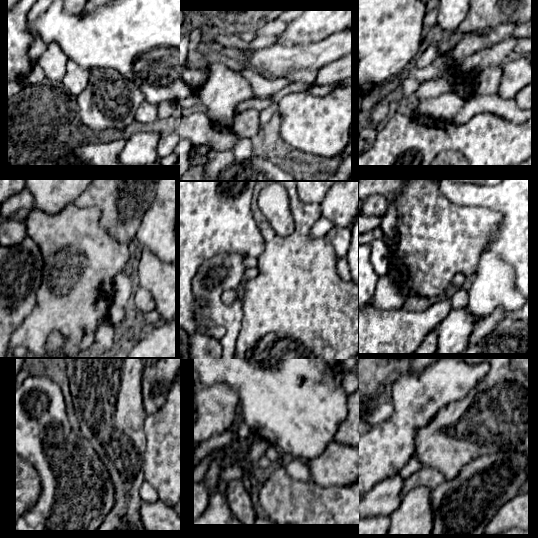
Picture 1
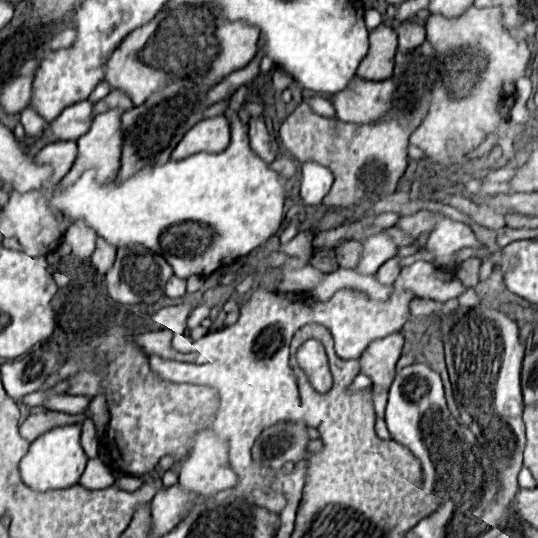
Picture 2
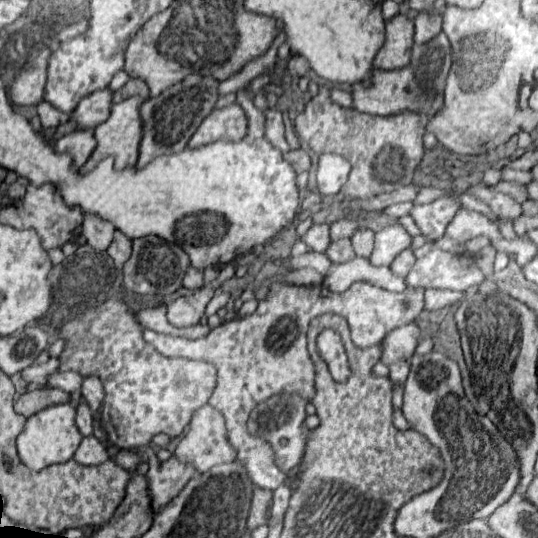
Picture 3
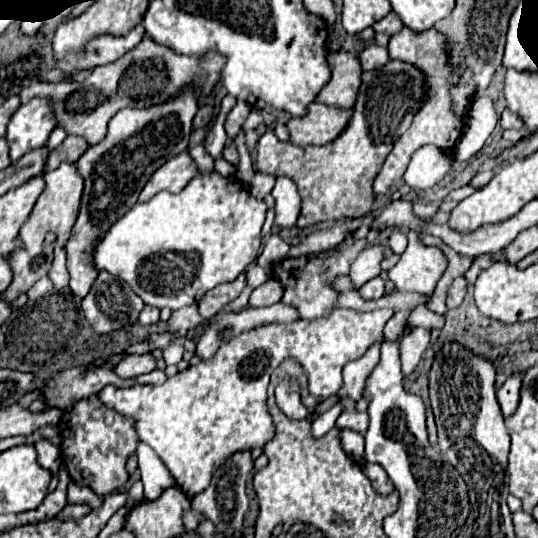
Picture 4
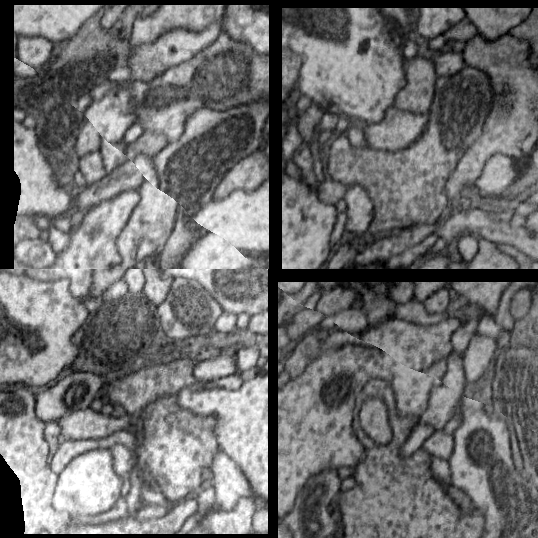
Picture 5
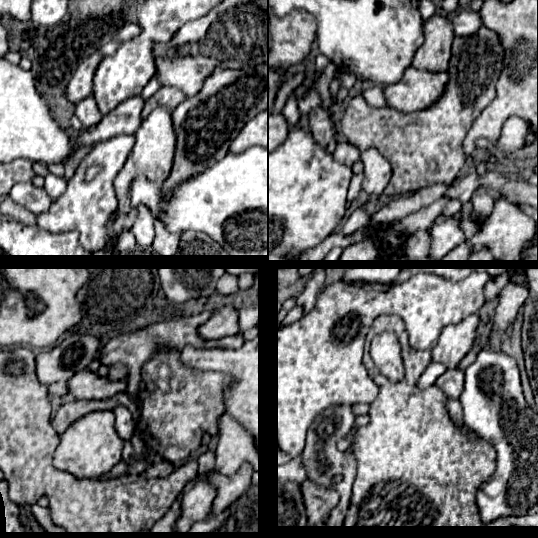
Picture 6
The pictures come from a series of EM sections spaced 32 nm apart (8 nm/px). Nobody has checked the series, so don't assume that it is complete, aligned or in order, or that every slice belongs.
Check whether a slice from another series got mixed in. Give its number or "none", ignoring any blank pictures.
none

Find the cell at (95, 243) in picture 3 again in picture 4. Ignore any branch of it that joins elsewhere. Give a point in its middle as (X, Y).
(58, 274)

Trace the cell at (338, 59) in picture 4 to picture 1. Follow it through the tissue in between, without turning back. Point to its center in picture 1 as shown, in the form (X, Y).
(357, 430)

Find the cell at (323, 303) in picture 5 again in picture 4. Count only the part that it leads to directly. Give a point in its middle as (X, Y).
(271, 292)

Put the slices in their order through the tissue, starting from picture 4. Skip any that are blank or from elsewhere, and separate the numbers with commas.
4, 5, 6, 1, 2, 3

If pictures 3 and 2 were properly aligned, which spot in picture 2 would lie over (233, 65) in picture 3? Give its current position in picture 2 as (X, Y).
(217, 76)

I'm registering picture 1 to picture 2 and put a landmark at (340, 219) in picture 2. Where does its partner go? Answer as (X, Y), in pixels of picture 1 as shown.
(476, 46)

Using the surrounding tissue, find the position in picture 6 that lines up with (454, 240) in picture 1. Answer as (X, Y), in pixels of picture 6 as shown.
(198, 405)

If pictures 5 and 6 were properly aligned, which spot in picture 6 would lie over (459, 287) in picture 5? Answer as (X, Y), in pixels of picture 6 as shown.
(480, 241)

